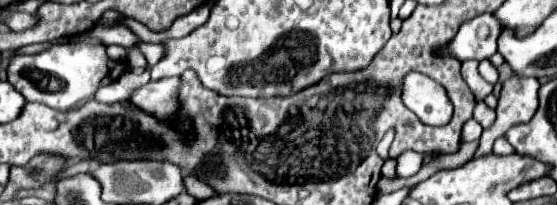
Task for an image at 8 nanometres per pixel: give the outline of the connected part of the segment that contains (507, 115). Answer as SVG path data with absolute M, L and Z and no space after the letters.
M511 77L509 81L503 83L499 103L497 103L497 119L495 123L483 131L481 135L481 145L475 153L479 155L489 155L493 141L501 137L509 127L529 121L533 113L537 111L539 99L537 99L537 89L539 81L533 77Z

